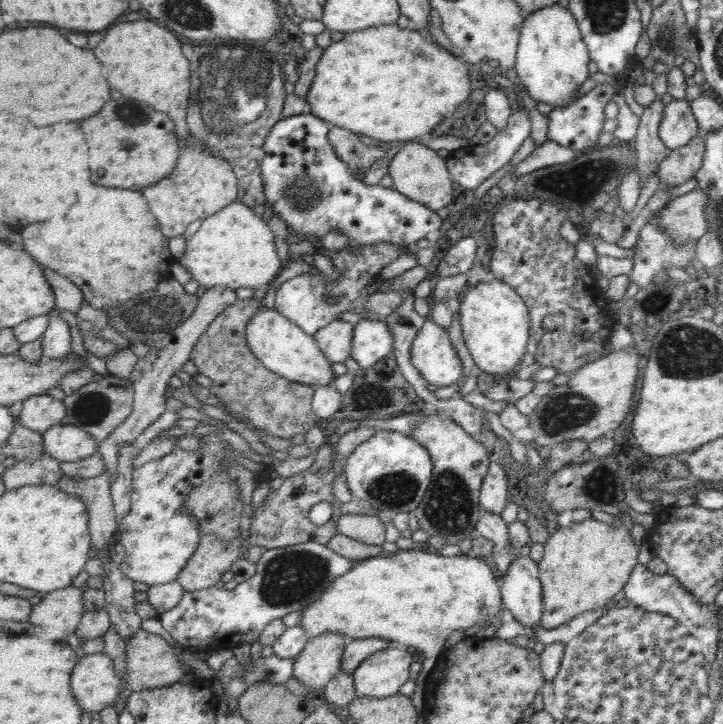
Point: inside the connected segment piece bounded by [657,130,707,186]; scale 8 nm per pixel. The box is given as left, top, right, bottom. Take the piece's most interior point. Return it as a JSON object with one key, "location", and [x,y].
{"location":[681,164]}

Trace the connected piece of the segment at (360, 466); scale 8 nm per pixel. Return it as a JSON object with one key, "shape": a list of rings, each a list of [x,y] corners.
{"shape":[[[380,430],[354,448],[344,460],[343,477],[352,493],[372,509],[409,513],[418,508],[432,480],[433,464],[428,451],[410,435]]]}

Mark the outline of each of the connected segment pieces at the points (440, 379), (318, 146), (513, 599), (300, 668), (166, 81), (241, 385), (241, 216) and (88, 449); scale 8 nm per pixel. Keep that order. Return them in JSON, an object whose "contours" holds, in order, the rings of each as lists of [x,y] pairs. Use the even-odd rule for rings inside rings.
{"contours":[[[[426,318],[410,346],[410,361],[420,371],[420,376],[438,387],[451,386],[464,374],[462,360],[458,357],[448,329]]],[[[301,113],[280,119],[272,126],[270,134],[264,140],[265,158],[262,160],[261,173],[264,179],[266,205],[271,205],[273,214],[283,218],[291,233],[297,234],[302,239],[317,242],[319,237],[323,238],[328,231],[335,229],[345,233],[350,240],[349,243],[354,246],[376,245],[382,241],[406,246],[434,230],[439,230],[443,219],[435,210],[405,197],[394,187],[367,185],[350,174],[348,166],[333,152],[328,140],[329,127],[316,115]]],[[[523,551],[514,563],[513,566],[508,570],[508,573],[501,578],[500,593],[502,593],[502,602],[504,608],[510,610],[514,615],[514,618],[524,628],[530,628],[534,631],[534,626],[540,626],[540,618],[542,618],[542,584],[539,580],[539,566],[536,562],[533,562],[528,552]]],[[[330,632],[311,638],[294,660],[292,677],[312,688],[312,695],[319,695],[340,672],[340,658],[350,642],[353,640],[348,636]]],[[[148,20],[124,22],[112,26],[94,52],[102,66],[108,70],[106,78],[112,88],[120,90],[128,98],[148,102],[152,108],[172,117],[179,139],[191,136],[186,124],[188,95],[191,90],[190,63],[183,54],[178,38],[168,28],[162,28]]],[[[254,297],[238,300],[225,308],[193,346],[190,360],[200,374],[212,380],[208,389],[224,403],[228,414],[235,412],[240,416],[240,422],[246,426],[250,422],[261,432],[291,439],[295,434],[305,434],[316,426],[317,416],[311,407],[315,387],[292,382],[268,370],[252,353],[246,341],[246,326],[260,308],[263,308],[262,303]],[[241,417],[245,417],[246,421]]],[[[238,201],[203,219],[200,228],[186,240],[183,256],[174,261],[185,266],[206,291],[214,286],[236,290],[268,285],[285,265],[278,257],[276,236],[268,223],[256,216],[252,207]]],[[[56,425],[44,434],[44,452],[62,462],[74,462],[96,453],[96,439],[90,433],[72,425]]]]}

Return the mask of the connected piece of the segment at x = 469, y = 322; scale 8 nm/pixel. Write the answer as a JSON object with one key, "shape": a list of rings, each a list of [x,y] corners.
{"shape":[[[494,277],[490,282],[479,282],[473,288],[464,290],[465,296],[461,300],[460,323],[465,344],[481,371],[486,374],[494,374],[498,378],[512,377],[521,367],[522,356],[526,354],[528,340],[530,340],[530,309],[523,302],[517,292],[505,282],[499,281]]]}

